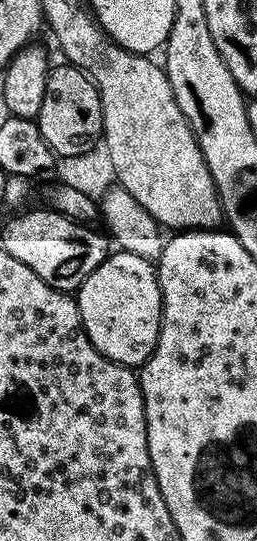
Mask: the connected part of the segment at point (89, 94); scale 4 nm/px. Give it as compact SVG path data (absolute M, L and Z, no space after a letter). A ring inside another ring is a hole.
M68 63L52 64L47 70L45 95L41 99L41 111L37 124L45 143L56 158L79 156L89 152L103 137L101 95L87 72Z

